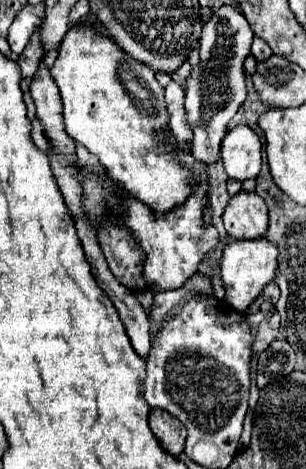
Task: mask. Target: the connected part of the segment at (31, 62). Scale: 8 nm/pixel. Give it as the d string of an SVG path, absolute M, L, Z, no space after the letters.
M43 22L37 26L33 38L29 40L29 44L25 46L25 50L23 50L21 56L19 56L19 66L21 66L23 78L31 78L31 76L37 72L39 60L41 60L43 54L45 54L45 48L41 46L41 26L43 26Z

